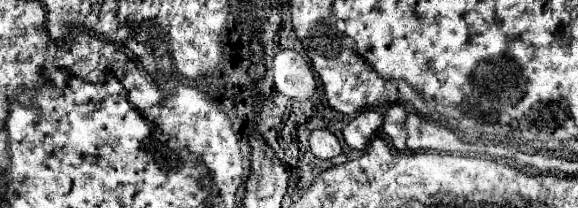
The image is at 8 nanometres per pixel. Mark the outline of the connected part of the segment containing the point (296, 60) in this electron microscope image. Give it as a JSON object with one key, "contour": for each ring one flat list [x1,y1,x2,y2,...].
{"contour":[[282,50,272,62,276,90,292,100,308,100,316,94,316,80,308,62,294,50]]}

